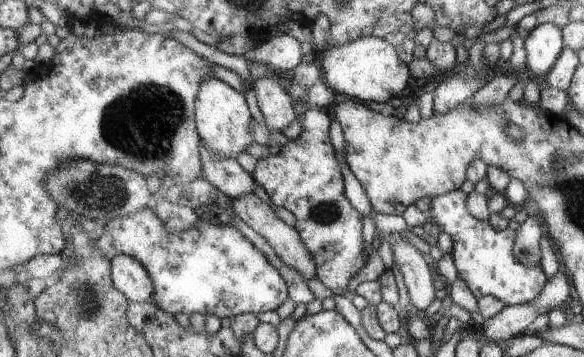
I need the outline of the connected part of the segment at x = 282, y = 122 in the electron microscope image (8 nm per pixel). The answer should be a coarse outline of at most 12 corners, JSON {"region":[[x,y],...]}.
{"region":[[275,77],[252,88],[268,131],[281,133],[297,119],[295,101]]}

